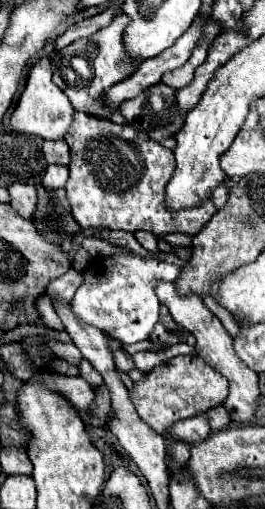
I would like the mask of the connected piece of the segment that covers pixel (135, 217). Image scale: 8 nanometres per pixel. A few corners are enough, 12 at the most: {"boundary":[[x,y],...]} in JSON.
{"boundary":[[76,112],[66,194],[80,228],[196,236],[218,210],[170,210],[174,152]]}

